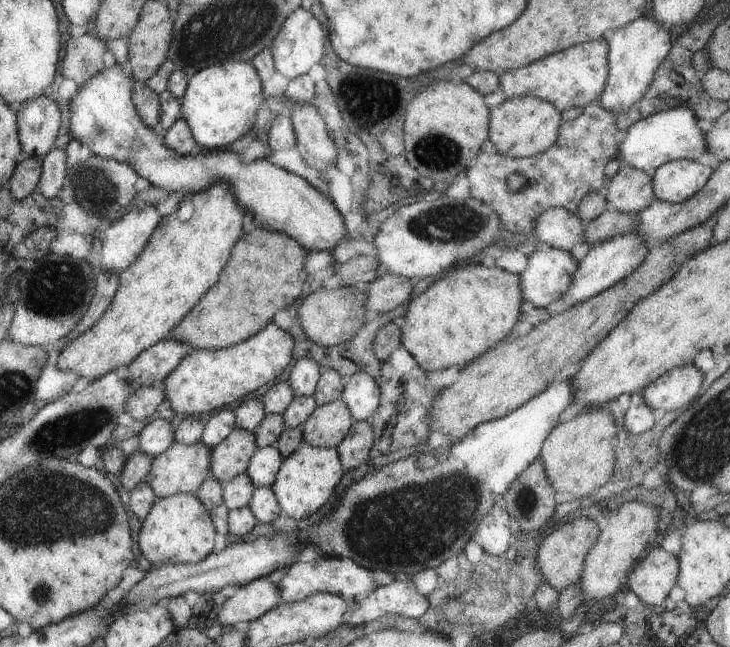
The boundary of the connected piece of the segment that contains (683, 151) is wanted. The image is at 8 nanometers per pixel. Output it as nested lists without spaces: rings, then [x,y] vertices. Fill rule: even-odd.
[[[684,107],[660,111],[635,122],[620,135],[616,156],[621,166],[654,172],[659,166],[678,159],[695,160],[705,150],[704,134],[696,126],[697,118]]]

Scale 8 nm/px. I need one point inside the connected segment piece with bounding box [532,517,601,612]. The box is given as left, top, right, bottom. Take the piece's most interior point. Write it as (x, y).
(560, 556)

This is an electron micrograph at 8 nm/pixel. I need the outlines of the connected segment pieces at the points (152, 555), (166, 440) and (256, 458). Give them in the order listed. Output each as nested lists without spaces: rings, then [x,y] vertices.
[[[144,481],[129,492],[127,500],[131,512],[142,519],[137,545],[143,558],[149,561],[151,566],[163,563],[173,565],[197,563],[211,553],[216,531],[212,526],[209,512],[194,494],[176,493],[157,499]]]
[[[151,420],[139,434],[137,451],[149,458],[157,457],[174,442],[174,431],[169,420]]]
[[[268,445],[264,448],[257,447],[247,464],[245,473],[254,488],[270,488],[275,481],[281,462],[281,456],[273,445]]]

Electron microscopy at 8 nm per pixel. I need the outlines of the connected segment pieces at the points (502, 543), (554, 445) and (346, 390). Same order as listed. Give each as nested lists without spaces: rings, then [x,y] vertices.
[[[495,502],[489,513],[476,527],[470,541],[483,549],[484,556],[502,556],[510,546],[509,516],[500,502]]]
[[[583,409],[571,420],[554,426],[547,438],[542,443],[538,460],[544,469],[544,478],[549,487],[555,492],[558,499],[578,499],[587,497],[595,489],[606,486],[606,481],[611,477],[614,467],[614,446],[616,427],[612,422],[610,413],[599,409]]]
[[[355,371],[342,386],[340,398],[353,421],[366,421],[379,406],[380,393],[371,376]]]

